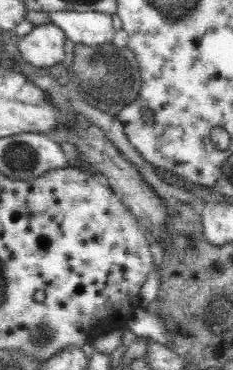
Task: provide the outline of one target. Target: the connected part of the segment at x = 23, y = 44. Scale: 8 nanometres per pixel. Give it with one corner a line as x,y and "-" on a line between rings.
53,22
36,25
26,36
18,40
23,59
33,67
51,67
63,61
66,35

